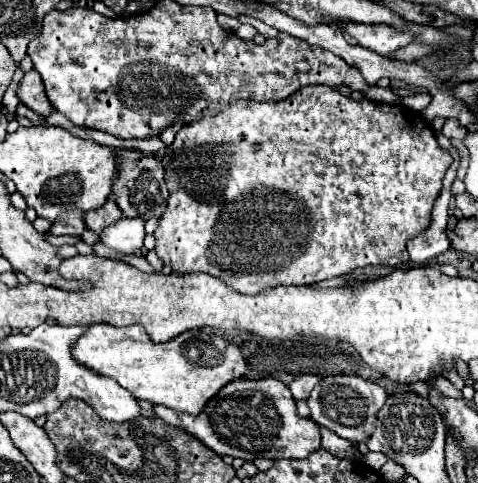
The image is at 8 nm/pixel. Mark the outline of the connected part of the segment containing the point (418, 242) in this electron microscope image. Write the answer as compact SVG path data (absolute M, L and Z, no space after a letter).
M441 191L441 195L435 201L435 207L433 207L431 225L417 237L409 239L407 251L409 251L411 261L423 263L423 261L437 257L449 249L449 239L445 235L447 217L449 217L449 199L451 199L451 193Z

